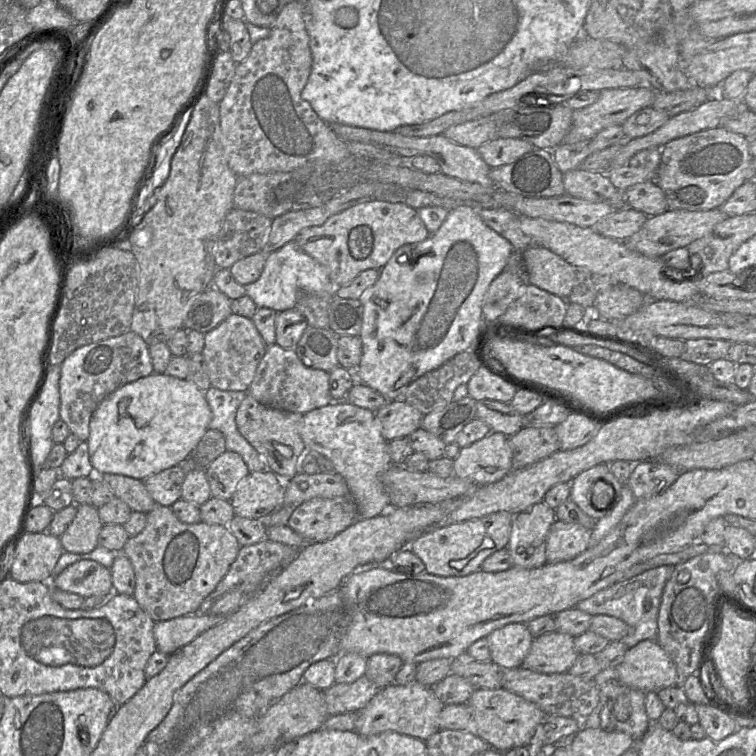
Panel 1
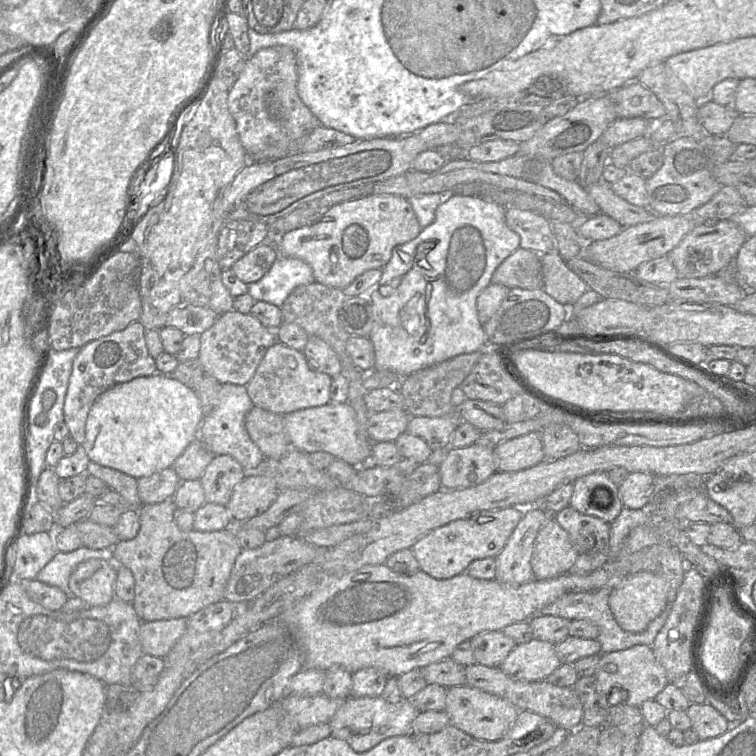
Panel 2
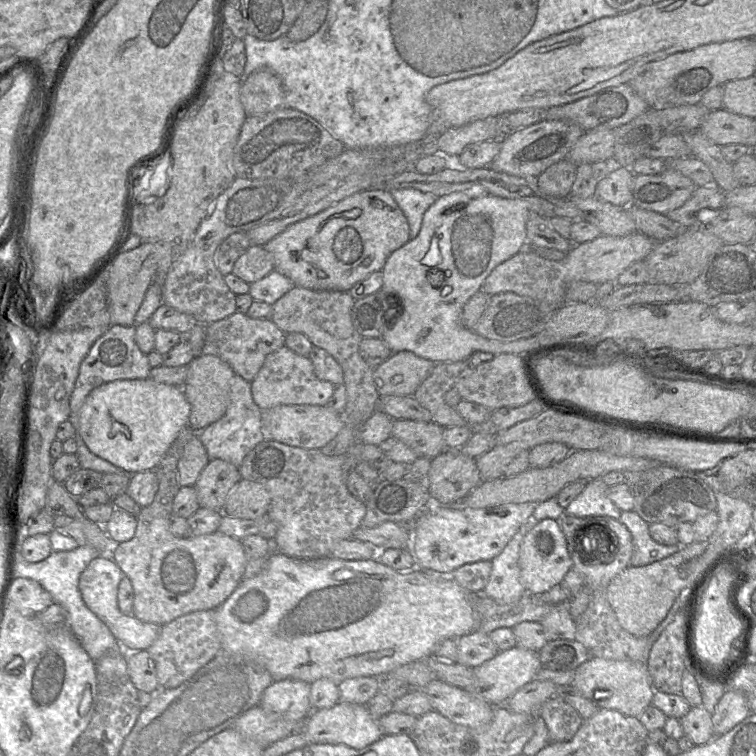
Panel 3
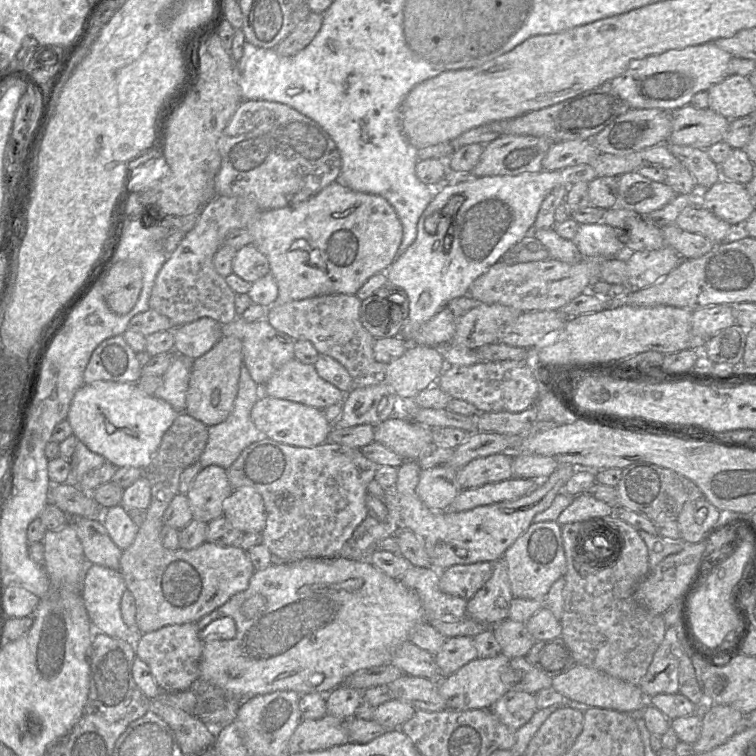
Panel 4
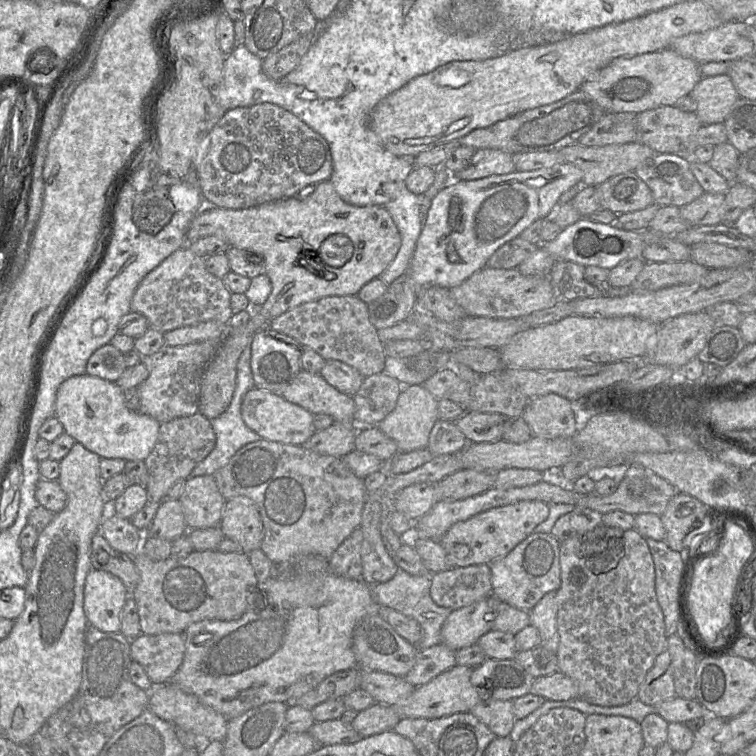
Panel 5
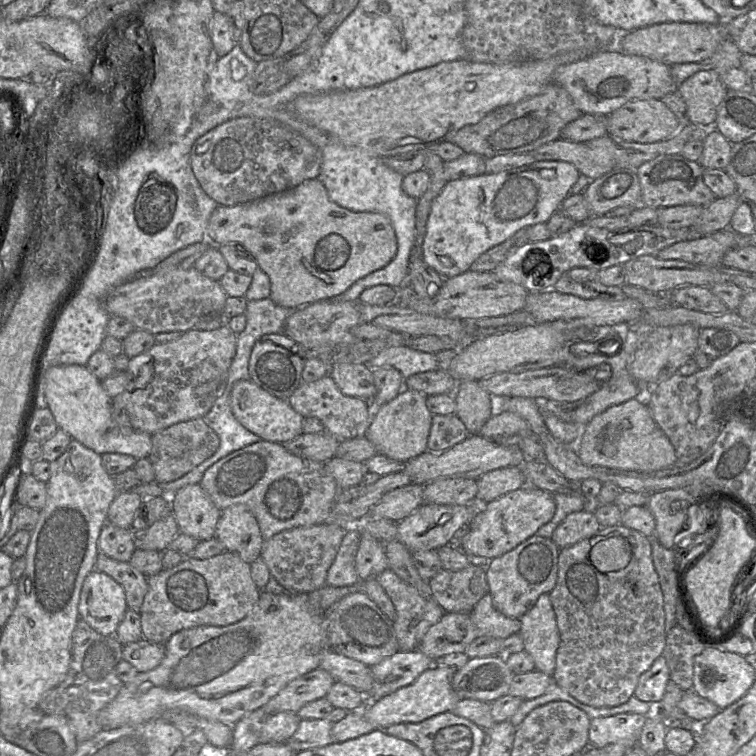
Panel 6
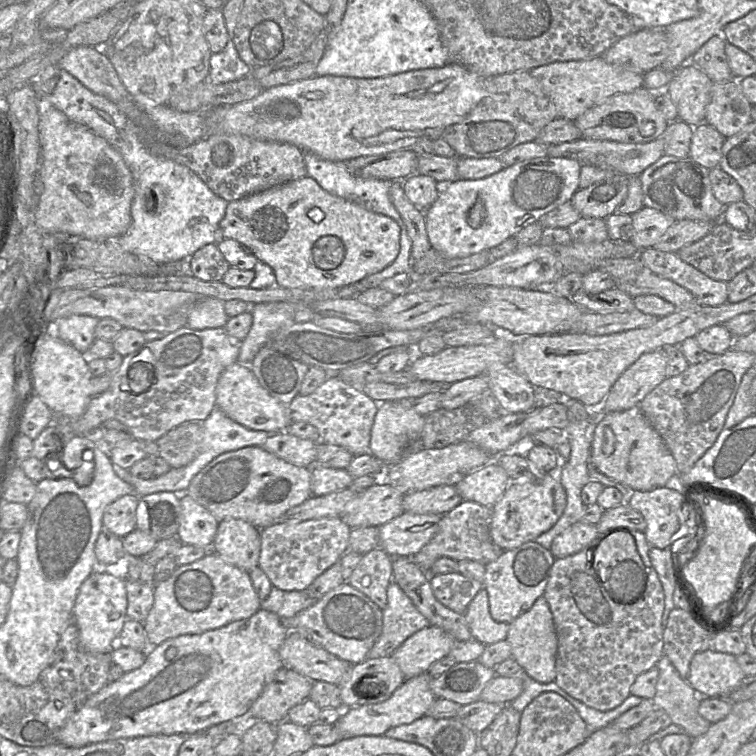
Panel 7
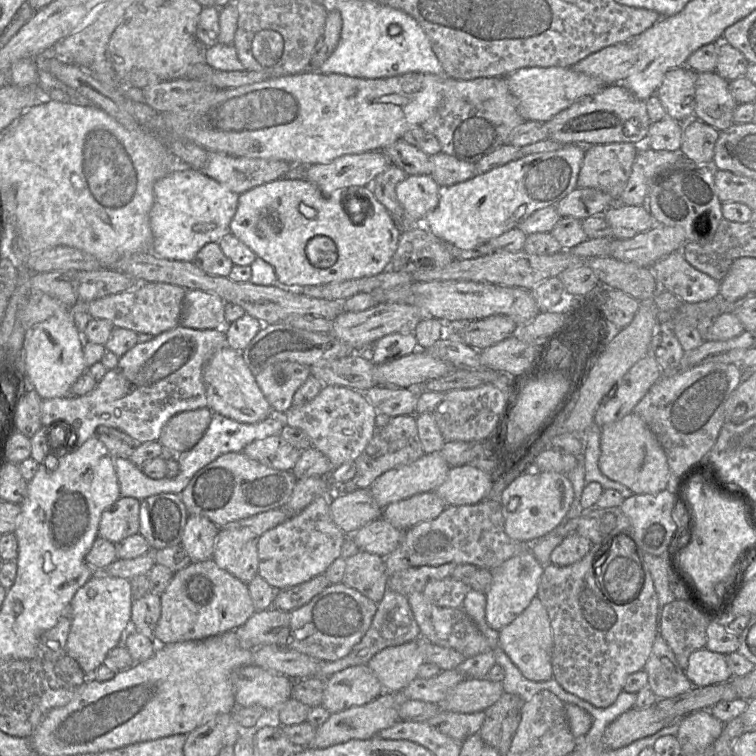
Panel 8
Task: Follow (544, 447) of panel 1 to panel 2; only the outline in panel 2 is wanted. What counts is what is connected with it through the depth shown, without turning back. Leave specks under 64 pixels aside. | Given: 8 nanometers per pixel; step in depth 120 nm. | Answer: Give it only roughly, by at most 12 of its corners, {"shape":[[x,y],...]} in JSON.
{"shape":[[541,432],[494,447],[497,472],[546,460]]}

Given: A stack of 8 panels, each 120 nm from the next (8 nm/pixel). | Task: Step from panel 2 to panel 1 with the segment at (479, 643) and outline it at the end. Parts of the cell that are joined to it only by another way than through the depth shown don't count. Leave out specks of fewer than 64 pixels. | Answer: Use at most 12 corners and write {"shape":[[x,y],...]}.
{"shape":[[511,623],[486,637],[490,661],[522,666],[534,638],[526,623]]}

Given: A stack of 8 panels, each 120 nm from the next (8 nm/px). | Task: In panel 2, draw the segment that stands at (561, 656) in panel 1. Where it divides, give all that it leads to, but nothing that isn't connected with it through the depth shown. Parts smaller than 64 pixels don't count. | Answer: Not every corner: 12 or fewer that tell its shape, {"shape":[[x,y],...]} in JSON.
{"shape":[[517,644],[498,668],[515,680],[544,680],[561,665],[554,644]]}

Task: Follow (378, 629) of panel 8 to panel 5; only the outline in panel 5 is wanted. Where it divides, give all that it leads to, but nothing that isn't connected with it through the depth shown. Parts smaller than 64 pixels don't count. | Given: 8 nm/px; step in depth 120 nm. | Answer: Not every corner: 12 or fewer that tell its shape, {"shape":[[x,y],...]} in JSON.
{"shape":[[403,569],[371,586],[373,599],[415,619],[425,650],[441,643],[451,609],[437,605],[430,576]]}

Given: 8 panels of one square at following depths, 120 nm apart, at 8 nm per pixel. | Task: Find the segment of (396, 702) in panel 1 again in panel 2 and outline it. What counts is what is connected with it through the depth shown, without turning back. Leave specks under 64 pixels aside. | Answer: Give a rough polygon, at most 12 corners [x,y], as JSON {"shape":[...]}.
{"shape":[[349,696],[328,722],[355,752],[411,736],[408,699]]}

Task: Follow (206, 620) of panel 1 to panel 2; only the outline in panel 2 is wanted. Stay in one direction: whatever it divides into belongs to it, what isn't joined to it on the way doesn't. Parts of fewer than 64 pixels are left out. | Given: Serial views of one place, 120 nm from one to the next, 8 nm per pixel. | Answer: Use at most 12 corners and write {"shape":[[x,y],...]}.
{"shape":[[187,618],[142,622],[143,654],[164,659]]}

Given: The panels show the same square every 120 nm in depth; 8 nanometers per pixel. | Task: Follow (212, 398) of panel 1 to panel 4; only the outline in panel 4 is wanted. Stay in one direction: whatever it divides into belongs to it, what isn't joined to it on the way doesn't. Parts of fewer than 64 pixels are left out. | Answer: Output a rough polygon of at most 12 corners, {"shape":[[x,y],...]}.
{"shape":[[242,365],[233,410],[208,427],[202,468],[226,470],[267,438],[251,419],[261,387]]}

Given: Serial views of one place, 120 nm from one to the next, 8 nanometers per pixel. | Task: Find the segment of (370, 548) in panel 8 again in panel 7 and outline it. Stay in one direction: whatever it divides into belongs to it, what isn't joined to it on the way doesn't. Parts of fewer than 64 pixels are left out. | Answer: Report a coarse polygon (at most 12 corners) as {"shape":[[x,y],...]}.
{"shape":[[403,512],[378,527],[379,547],[412,557],[441,516]]}

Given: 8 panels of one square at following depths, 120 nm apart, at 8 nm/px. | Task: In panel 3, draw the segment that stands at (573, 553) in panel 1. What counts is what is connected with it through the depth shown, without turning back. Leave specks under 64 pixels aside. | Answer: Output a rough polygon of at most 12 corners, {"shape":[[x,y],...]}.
{"shape":[[557,520],[531,526],[518,565],[529,595],[561,583],[573,561]]}

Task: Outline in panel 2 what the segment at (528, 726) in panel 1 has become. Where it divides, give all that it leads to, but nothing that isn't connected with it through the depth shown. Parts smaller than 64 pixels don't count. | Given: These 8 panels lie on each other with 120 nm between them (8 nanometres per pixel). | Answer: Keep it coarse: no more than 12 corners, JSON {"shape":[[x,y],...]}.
{"shape":[[467,685],[447,688],[451,724],[502,739],[520,709]]}

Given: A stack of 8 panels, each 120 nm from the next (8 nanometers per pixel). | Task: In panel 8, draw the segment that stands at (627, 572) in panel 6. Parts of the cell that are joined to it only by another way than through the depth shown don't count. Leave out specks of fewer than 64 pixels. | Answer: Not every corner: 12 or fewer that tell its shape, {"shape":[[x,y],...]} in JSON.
{"shape":[[633,541],[544,567],[554,679],[606,708],[644,668],[658,595]]}

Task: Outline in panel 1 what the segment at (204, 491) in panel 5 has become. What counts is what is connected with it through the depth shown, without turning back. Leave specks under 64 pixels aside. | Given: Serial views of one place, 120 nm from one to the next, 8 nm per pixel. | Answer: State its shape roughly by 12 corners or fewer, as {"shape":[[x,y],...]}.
{"shape":[[225,451],[206,468],[212,497],[230,500],[249,470]]}

